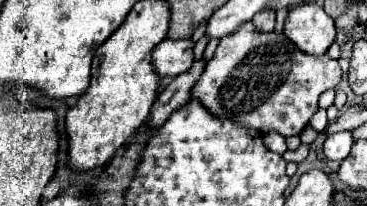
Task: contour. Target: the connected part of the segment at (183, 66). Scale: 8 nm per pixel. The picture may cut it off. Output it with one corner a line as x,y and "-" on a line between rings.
162,40
152,50
152,66
160,78
176,78
192,66
192,42
190,40

